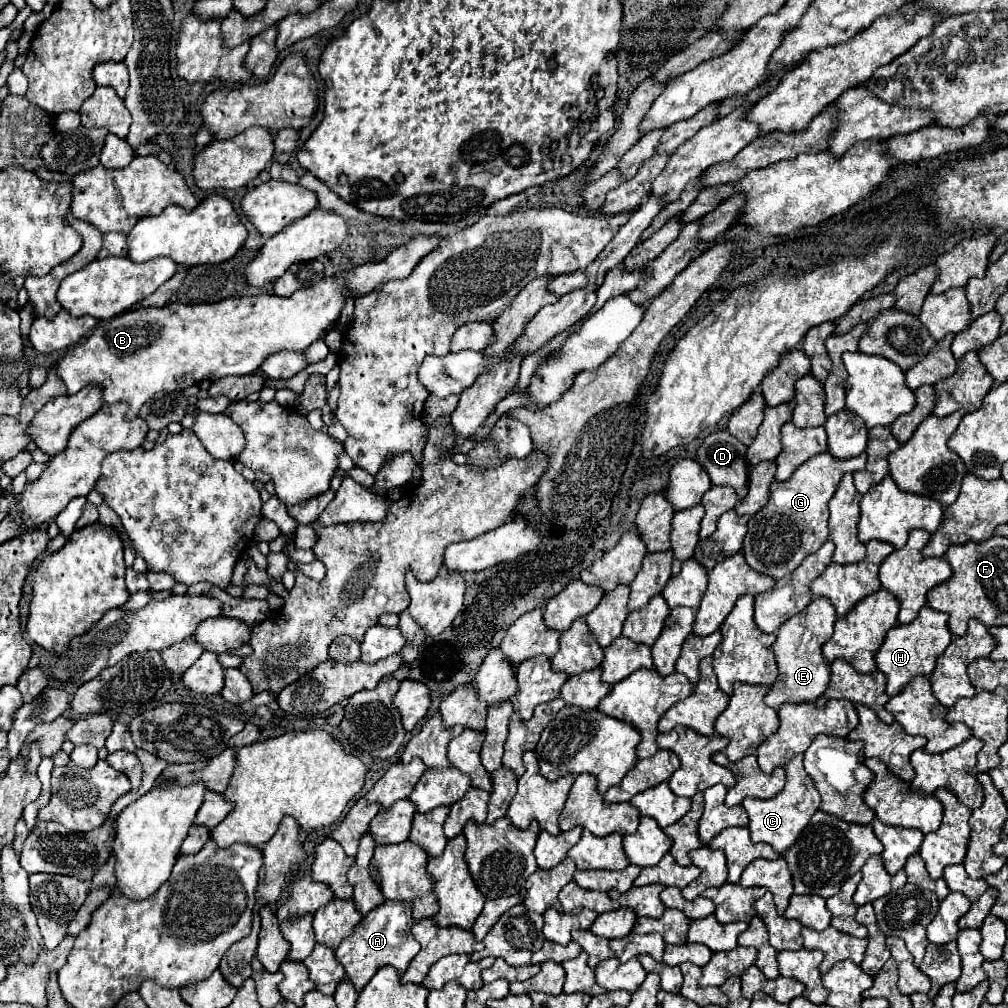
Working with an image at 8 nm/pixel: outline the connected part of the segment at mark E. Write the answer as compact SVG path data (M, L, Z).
M813 598L811 604L789 618L779 630L777 630L777 640L771 646L777 658L777 668L779 676L771 690L765 694L763 702L771 708L779 708L783 702L813 702L817 696L823 694L829 682L829 662L821 654L821 646L831 638L833 626L835 626L835 608L827 598Z

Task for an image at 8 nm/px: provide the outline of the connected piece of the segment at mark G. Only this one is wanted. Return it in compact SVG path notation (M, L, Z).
M823 452L815 458L809 458L803 466L799 466L799 470L795 470L795 474L789 480L773 484L767 506L753 514L747 524L749 530L743 540L743 556L747 564L755 572L779 580L791 574L805 556L819 550L829 534L827 502L835 494L843 474L863 470L865 462L867 462L865 454L847 460L837 460L831 458L829 452Z

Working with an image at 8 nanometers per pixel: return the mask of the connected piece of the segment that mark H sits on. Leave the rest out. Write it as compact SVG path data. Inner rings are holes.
M923 606L913 622L895 626L891 632L887 632L883 644L875 652L877 670L881 670L887 676L885 692L889 696L897 696L907 686L907 682L911 682L911 678L929 676L933 672L937 656L945 652L949 642L951 642L951 632L947 628L947 614L935 612L929 606Z

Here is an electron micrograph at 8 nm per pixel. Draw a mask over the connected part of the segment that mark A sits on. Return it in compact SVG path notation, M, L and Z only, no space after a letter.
M385 900L381 906L371 910L371 914L367 914L359 922L359 926L353 930L349 938L341 942L341 946L335 950L335 956L339 964L343 964L345 974L353 982L357 992L361 992L367 986L367 982L375 976L375 972L381 966L393 966L397 972L407 970L409 962L415 958L415 954L421 948L419 942L409 932L411 922L415 920L411 916L411 906L407 906L407 902Z

